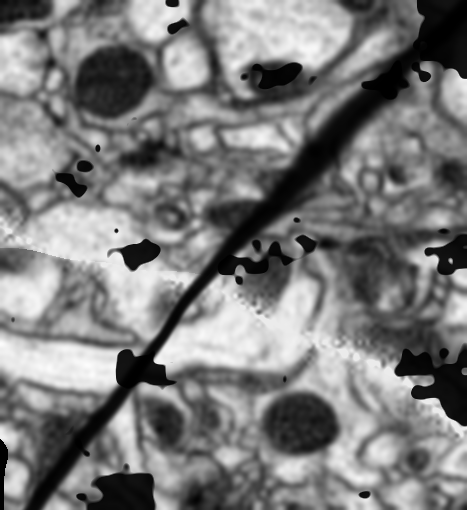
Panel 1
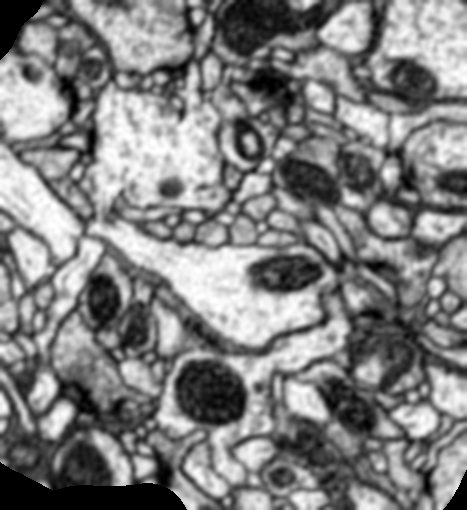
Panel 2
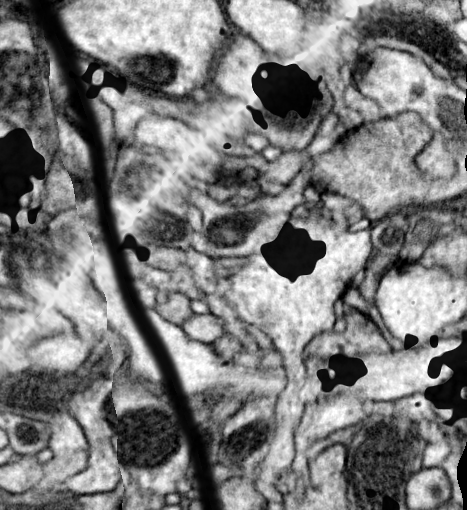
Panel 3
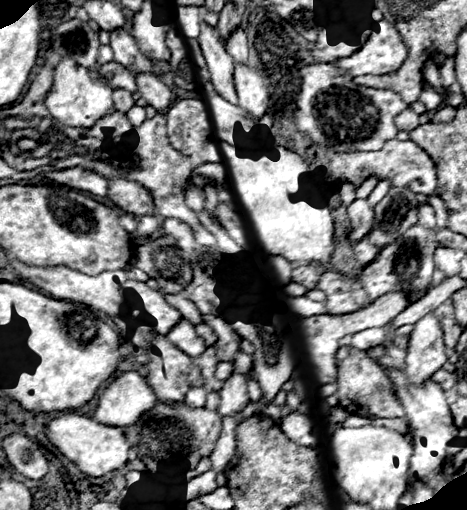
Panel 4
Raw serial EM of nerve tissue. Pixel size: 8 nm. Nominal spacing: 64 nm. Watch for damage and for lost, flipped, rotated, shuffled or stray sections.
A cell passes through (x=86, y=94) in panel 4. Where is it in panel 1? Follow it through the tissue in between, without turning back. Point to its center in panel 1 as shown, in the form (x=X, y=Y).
(x=409, y=146)

